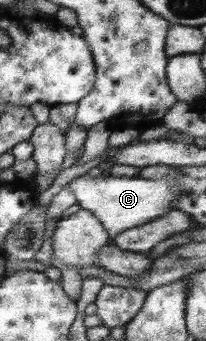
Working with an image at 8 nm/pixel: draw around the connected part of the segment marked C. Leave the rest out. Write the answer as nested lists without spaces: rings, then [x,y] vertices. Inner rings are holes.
[[[85,173],[68,182],[67,186],[75,195],[77,204],[93,212],[104,224],[110,236],[110,242],[123,232],[135,226],[143,226],[171,211],[173,203],[181,197],[184,190],[179,181],[150,179],[143,177],[104,176],[91,177]]]

